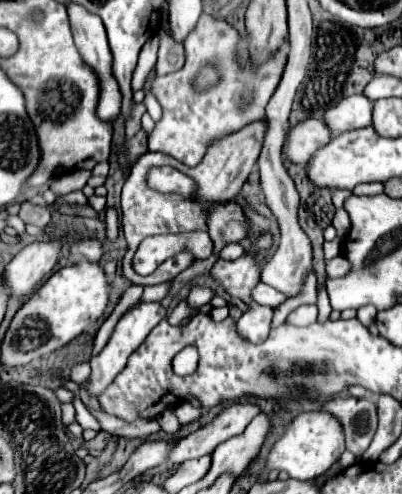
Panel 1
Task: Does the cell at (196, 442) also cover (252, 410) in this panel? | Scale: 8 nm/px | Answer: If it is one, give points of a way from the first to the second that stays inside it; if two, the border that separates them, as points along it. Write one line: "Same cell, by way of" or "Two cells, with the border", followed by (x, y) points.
Same cell, by way of (219, 424)

